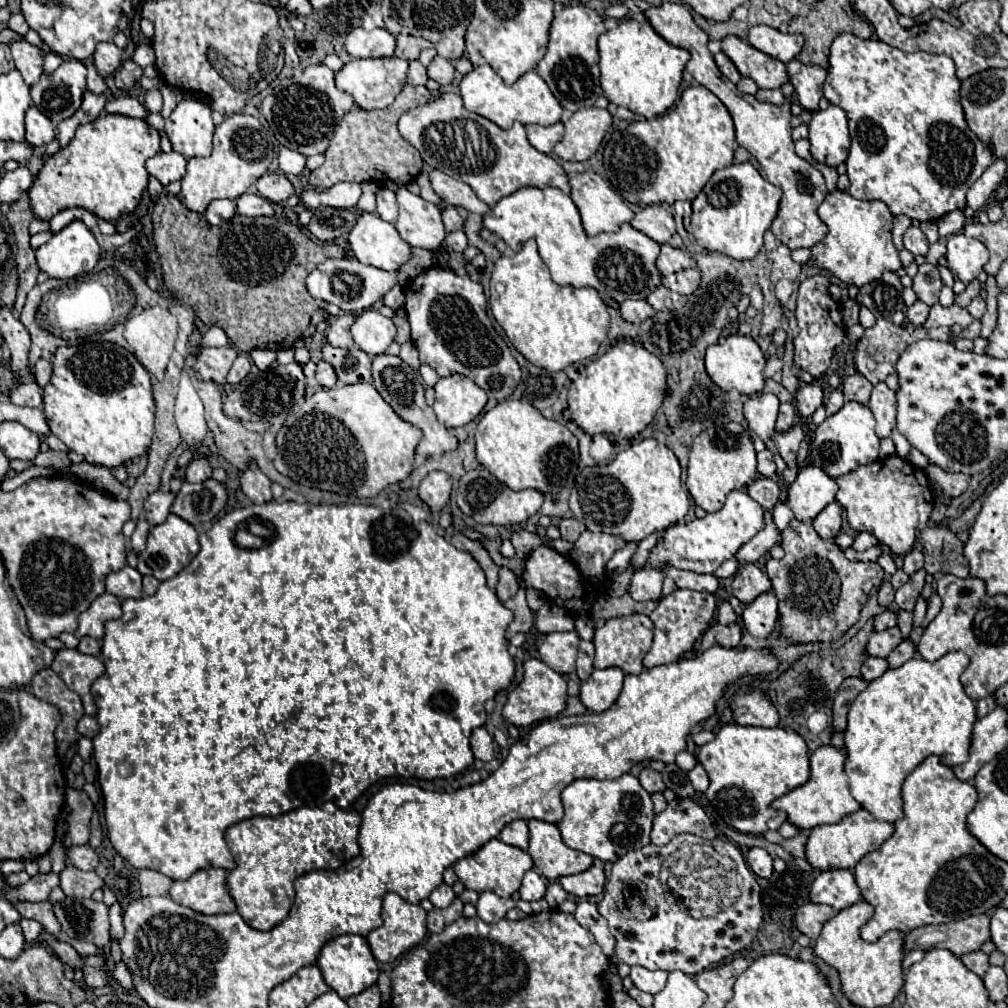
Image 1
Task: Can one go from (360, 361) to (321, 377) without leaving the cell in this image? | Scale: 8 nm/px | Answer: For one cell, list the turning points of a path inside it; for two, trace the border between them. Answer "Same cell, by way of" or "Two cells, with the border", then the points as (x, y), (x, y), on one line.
Two cells, with the border (322, 360), (325, 360), (326, 362), (328, 362), (328, 364), (330, 364), (330, 366), (332, 366), (332, 368), (334, 368), (338, 384)

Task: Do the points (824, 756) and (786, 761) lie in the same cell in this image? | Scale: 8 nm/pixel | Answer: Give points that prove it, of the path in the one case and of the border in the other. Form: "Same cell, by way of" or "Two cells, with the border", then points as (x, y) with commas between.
Two cells, with the border (776, 800), (776, 798), (784, 796), (784, 794), (790, 793), (792, 790), (808, 782), (811, 770), (810, 752)

